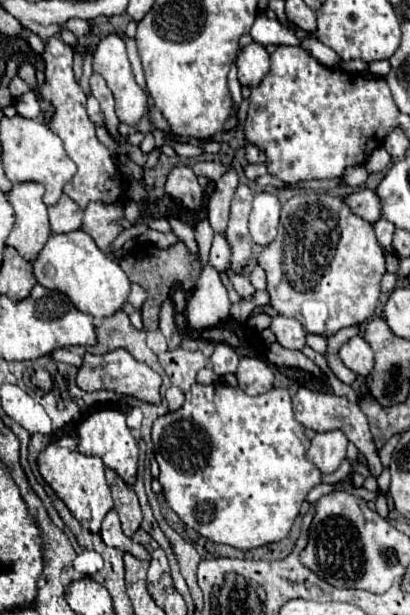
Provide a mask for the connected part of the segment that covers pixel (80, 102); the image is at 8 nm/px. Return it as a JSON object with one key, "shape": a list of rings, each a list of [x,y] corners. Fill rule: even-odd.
{"shape":[[[53,35],[45,41],[43,59],[45,81],[39,85],[37,93],[41,99],[55,107],[55,113],[47,121],[47,127],[63,141],[67,157],[77,165],[77,173],[63,187],[63,193],[69,195],[81,209],[85,209],[89,201],[97,201],[103,205],[119,203],[123,199],[123,179],[119,177],[117,155],[95,137],[95,125],[85,109],[85,93],[73,75],[73,49],[65,45],[57,35]]]}

